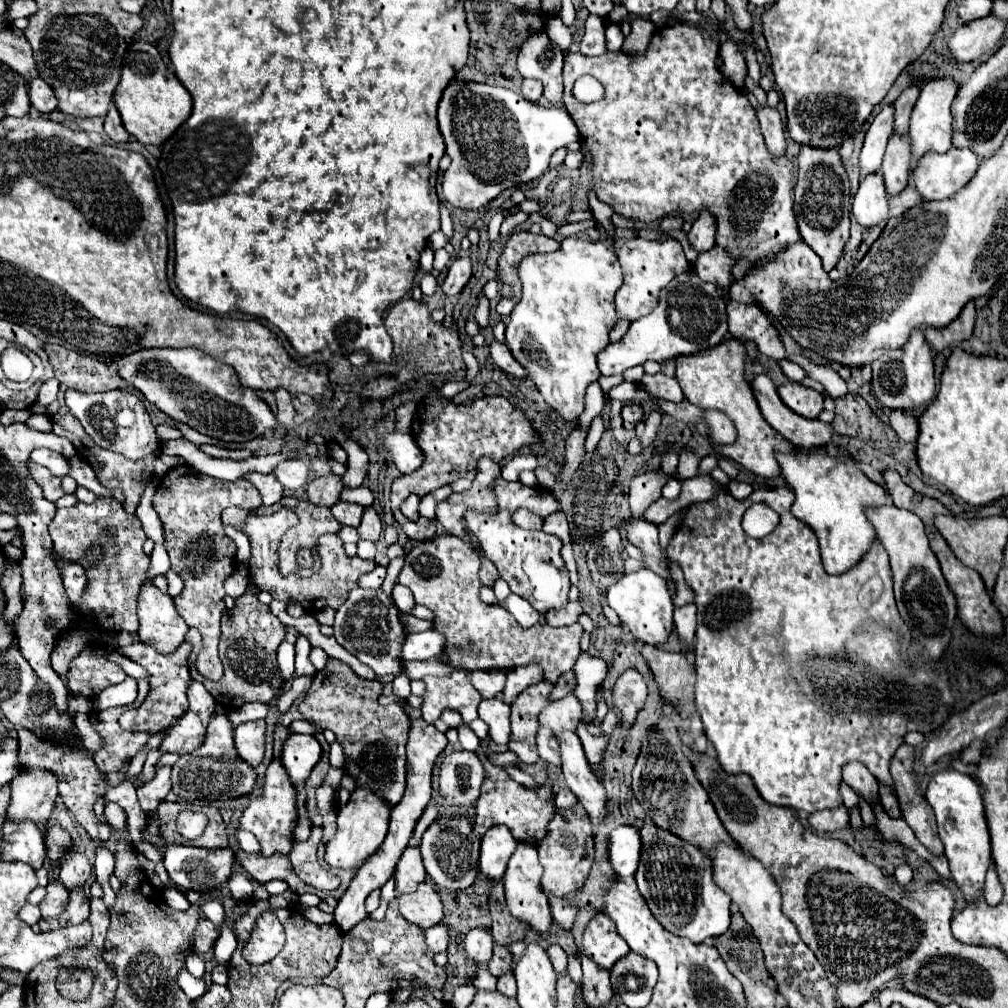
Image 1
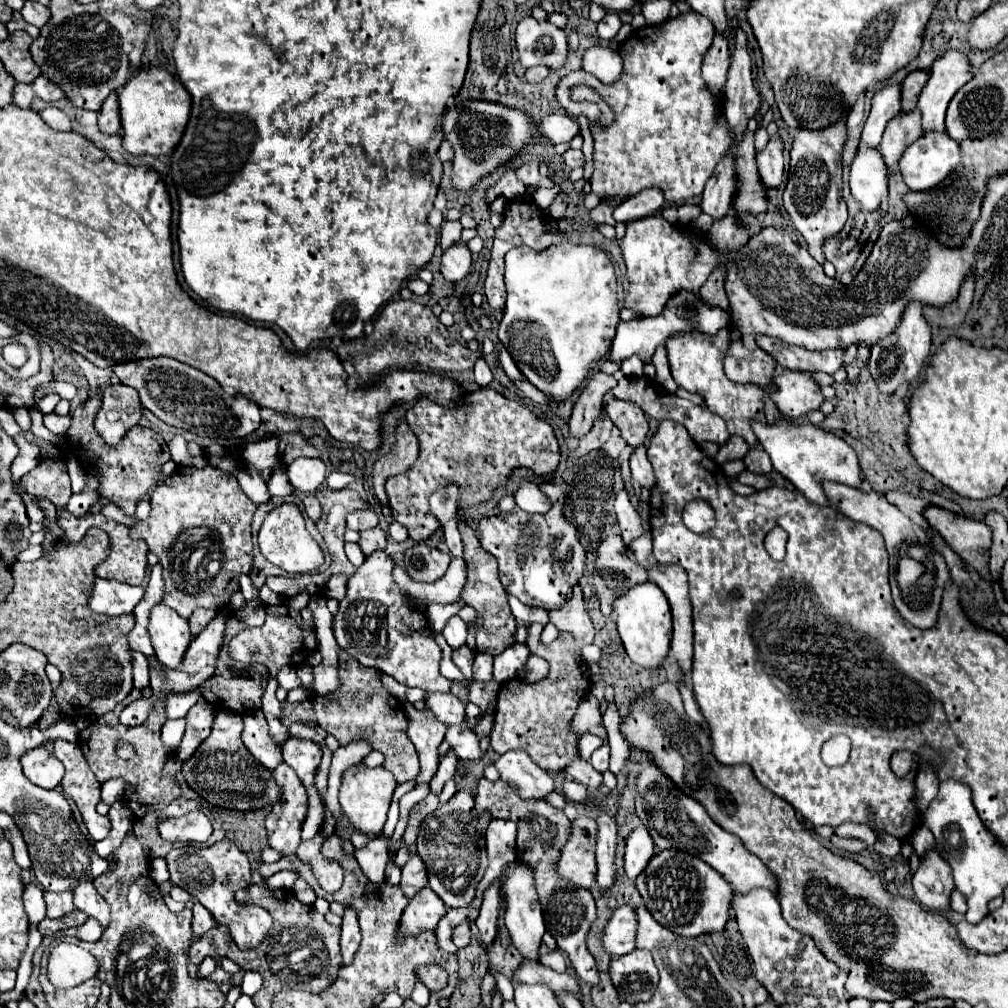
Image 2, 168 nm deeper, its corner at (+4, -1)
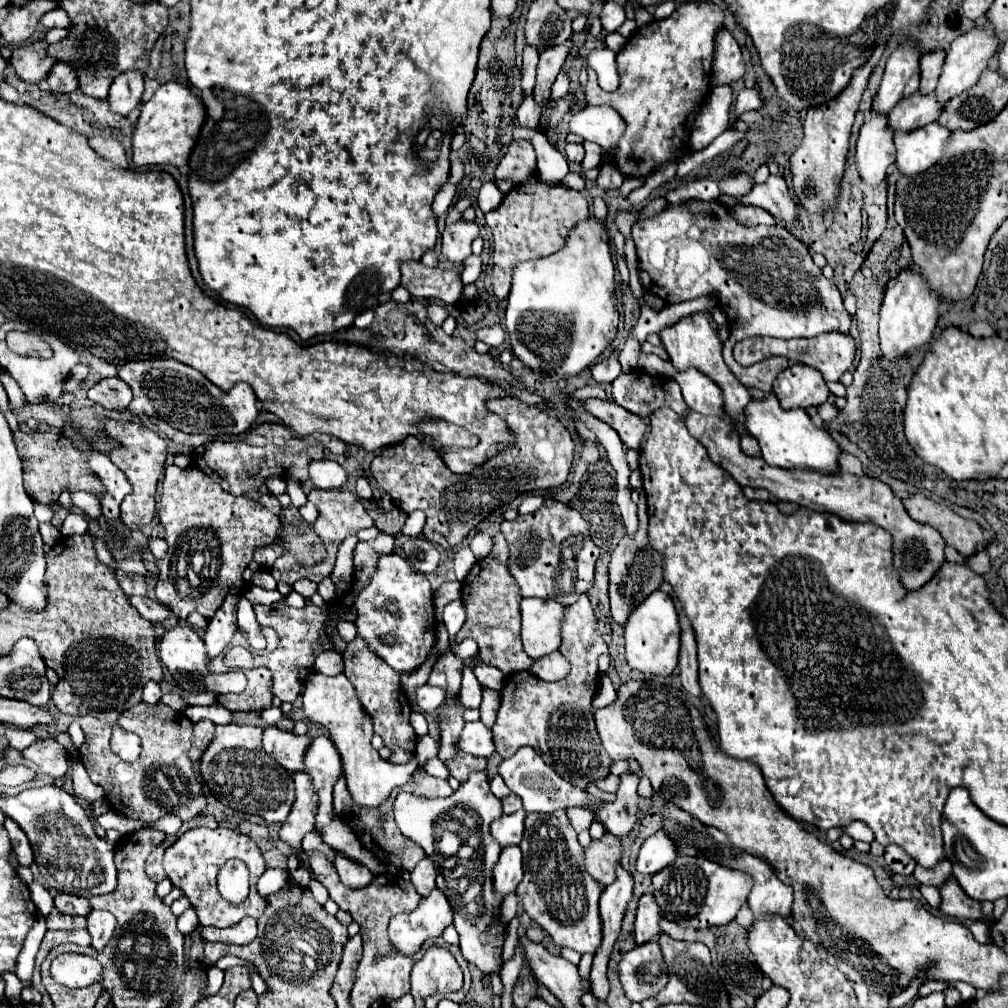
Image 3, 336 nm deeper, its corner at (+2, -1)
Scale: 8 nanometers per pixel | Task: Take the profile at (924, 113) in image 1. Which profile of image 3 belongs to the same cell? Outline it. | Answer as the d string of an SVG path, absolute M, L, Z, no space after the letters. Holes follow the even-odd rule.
M989 21L977 23L973 29L969 29L961 37L957 37L951 43L951 47L947 49L947 59L945 59L945 65L943 65L943 75L941 75L937 91L935 91L937 99L945 105L951 97L957 97L963 91L971 89L979 81L981 71L989 65L989 59L997 53L999 45L1001 45L1001 41L999 41L999 37L995 33L995 27L991 27Z

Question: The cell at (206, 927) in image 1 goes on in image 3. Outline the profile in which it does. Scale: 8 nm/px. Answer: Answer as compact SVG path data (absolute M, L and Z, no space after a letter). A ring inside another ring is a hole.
M251 917L243 918L237 925L228 929L219 929L216 927L197 927L207 941L221 941L221 943L247 945L251 939L257 935L257 921Z

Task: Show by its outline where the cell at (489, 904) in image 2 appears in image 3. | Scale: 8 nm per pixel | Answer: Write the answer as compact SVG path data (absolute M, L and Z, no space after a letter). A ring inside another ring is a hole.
M515 845L515 847L503 847L501 849L499 863L493 869L493 877L495 877L495 891L499 895L505 897L511 891L515 891L515 887L519 885L519 881L523 877L519 845Z

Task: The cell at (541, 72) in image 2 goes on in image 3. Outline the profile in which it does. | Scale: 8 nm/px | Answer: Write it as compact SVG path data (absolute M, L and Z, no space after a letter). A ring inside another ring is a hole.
M571 39L567 43L561 43L559 47L549 47L539 55L539 65L537 65L537 85L535 85L535 101L539 105L545 105L549 101L549 91L551 85L561 71L573 43Z

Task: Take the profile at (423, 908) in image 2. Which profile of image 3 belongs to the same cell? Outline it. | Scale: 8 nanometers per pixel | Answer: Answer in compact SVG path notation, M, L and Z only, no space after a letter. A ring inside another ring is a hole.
M433 889L429 897L421 899L421 903L417 905L415 911L411 913L399 913L391 919L389 923L389 937L391 937L391 943L395 945L395 949L403 955L413 955L421 949L423 941L429 939L429 937L439 937L445 927L449 927L453 923L453 911L451 911L451 905L447 901L447 897L439 891L439 889Z

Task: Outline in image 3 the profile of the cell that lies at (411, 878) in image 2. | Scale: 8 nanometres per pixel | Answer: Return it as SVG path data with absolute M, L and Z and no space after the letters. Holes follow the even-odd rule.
M423 859L417 863L417 867L413 869L411 873L411 883L415 885L417 893L427 897L433 889L435 889L435 877L437 877L437 871L435 871L435 863L431 859Z

